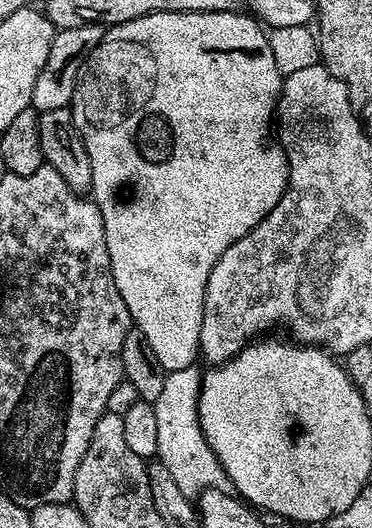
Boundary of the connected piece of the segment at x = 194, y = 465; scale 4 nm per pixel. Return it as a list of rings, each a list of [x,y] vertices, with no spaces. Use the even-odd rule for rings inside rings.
[[[196,365],[182,371],[167,374],[162,383],[162,395],[154,403],[154,416],[158,422],[158,451],[156,457],[170,470],[182,495],[196,499],[207,489],[224,489],[228,476],[222,463],[214,455],[210,443],[206,443],[200,426],[197,399],[200,398],[201,370]]]

